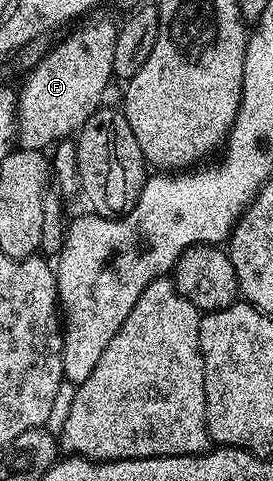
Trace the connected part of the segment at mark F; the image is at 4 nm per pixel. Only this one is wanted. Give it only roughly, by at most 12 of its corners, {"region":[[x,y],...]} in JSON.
{"region":[[97,17],[28,70],[22,149],[72,138],[114,80],[118,22]]}

